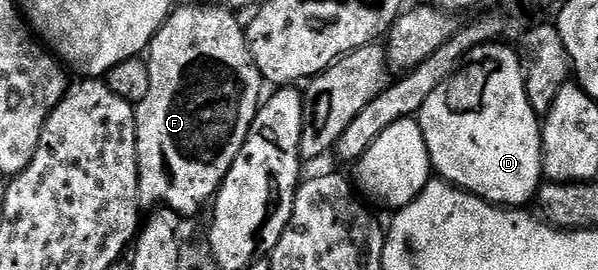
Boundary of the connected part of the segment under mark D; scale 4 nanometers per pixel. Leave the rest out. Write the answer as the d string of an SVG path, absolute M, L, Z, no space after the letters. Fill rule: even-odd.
M495 42L482 44L478 48L472 49L468 57L469 62L463 63L458 71L453 72L444 82L440 82L440 86L436 86L436 90L432 90L432 94L428 94L424 106L416 114L416 122L424 134L424 142L428 146L431 169L446 183L454 185L455 188L462 188L466 192L471 192L472 195L478 196L482 200L487 200L489 204L526 206L529 200L531 203L537 197L538 189L544 180L542 171L542 125L539 113L535 112L533 106L528 102L519 53L515 49L513 52L512 49L505 48L504 45L505 43Z

